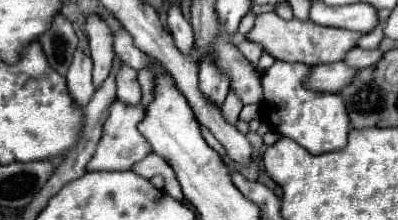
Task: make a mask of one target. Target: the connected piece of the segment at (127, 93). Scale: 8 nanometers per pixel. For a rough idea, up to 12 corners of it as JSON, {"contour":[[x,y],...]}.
{"contour":[[122,64],[116,74],[116,96],[140,104],[138,72]]}

